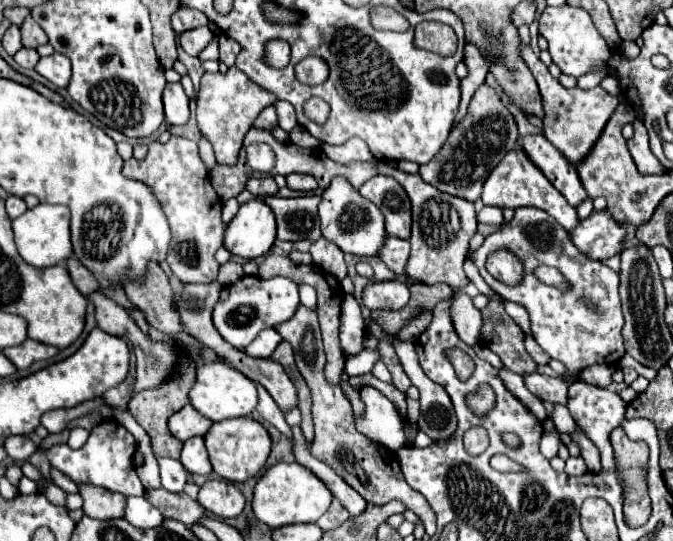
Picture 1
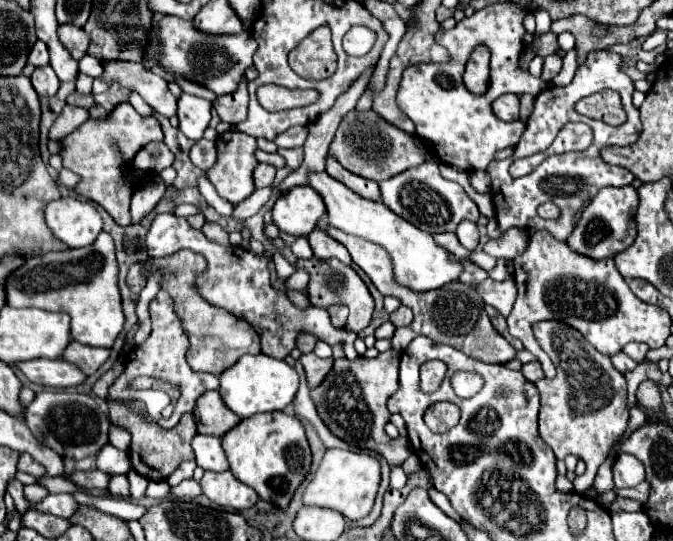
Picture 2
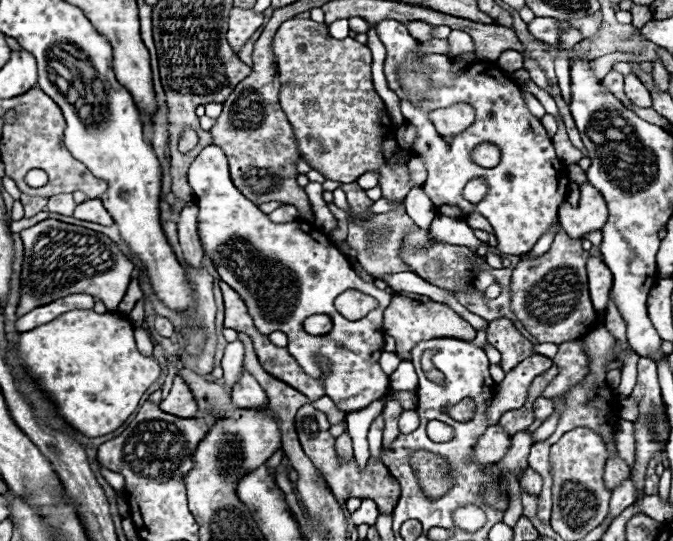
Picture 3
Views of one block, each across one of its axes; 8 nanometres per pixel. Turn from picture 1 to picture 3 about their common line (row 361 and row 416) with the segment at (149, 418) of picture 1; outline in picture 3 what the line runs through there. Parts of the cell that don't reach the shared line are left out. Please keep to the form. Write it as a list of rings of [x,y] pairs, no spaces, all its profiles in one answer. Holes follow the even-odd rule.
[[[180,376],[174,378],[174,386],[172,386],[170,394],[160,402],[160,408],[164,412],[180,416],[180,418],[194,418],[198,412],[196,400],[192,398],[188,386],[182,382]]]

